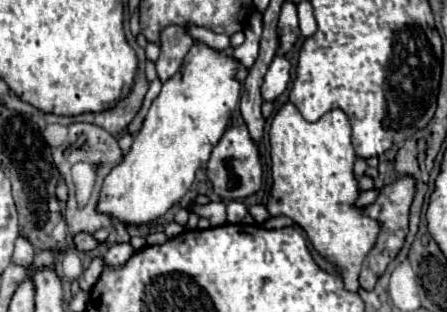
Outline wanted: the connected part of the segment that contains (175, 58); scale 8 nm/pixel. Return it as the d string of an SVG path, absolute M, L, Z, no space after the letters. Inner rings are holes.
M168 27L162 33L162 53L160 59L156 61L156 71L158 79L164 83L168 81L182 65L184 55L188 53L190 45L194 39L180 27Z

